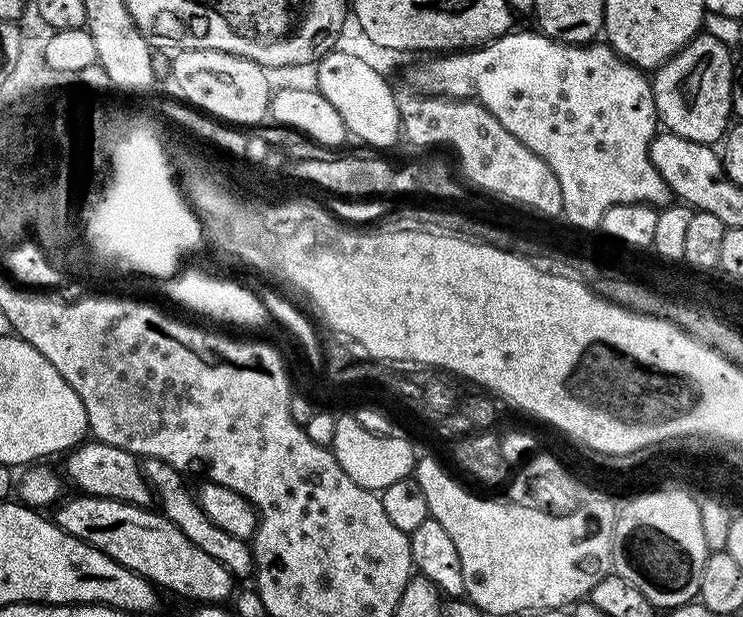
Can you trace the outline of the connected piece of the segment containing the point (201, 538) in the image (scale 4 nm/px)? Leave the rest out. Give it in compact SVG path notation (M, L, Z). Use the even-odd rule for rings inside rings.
M148 458L143 461L142 467L149 485L154 489L155 495L156 492L160 495L161 506L159 505L159 507L166 513L169 521L175 524L177 528L180 528L182 534L186 534L186 538L190 538L190 542L194 542L194 546L206 550L206 554L211 554L213 558L218 558L218 562L222 562L222 566L226 566L226 570L230 570L233 576L237 578L251 577L253 575L256 558L249 541L222 530L222 526L218 526L205 514L204 507L200 504L199 499L193 493L191 496L180 485L181 473L173 464L168 464L164 460Z

